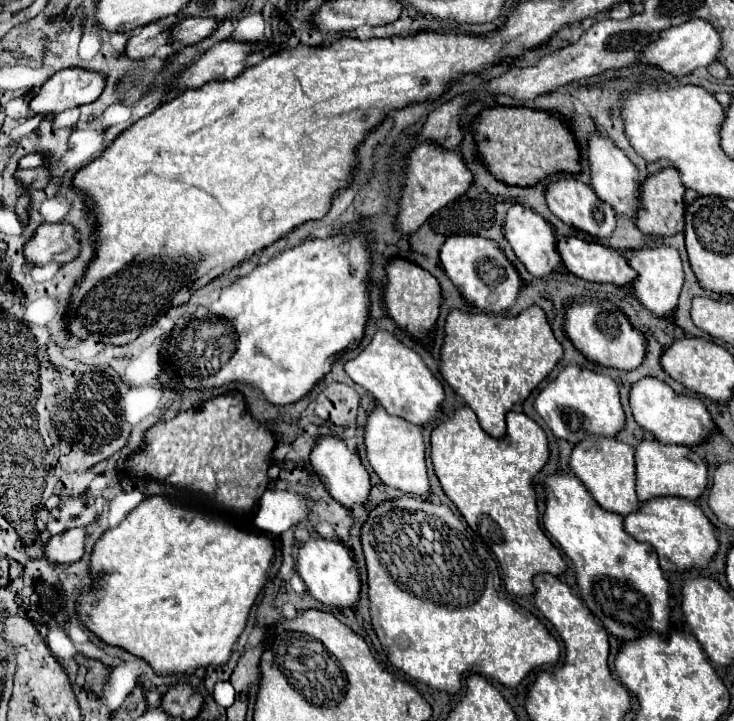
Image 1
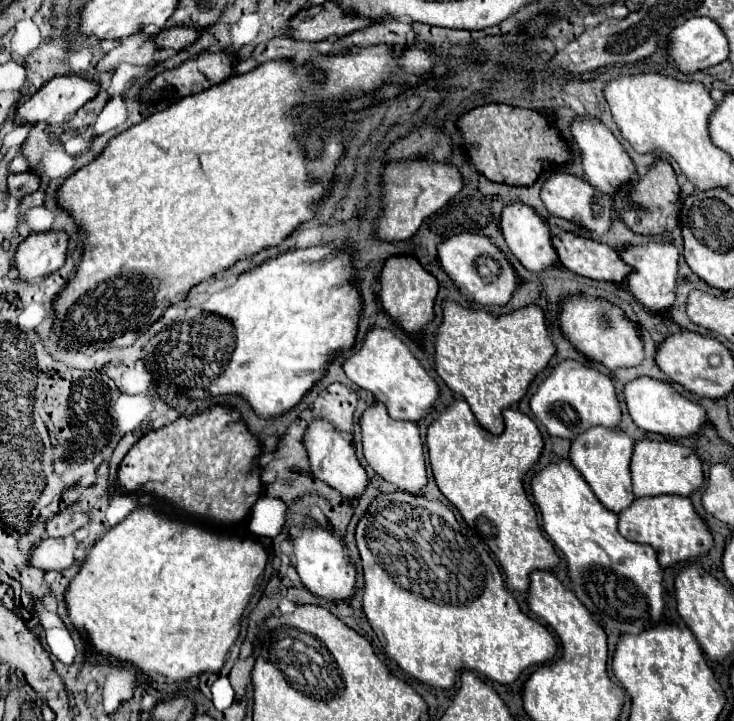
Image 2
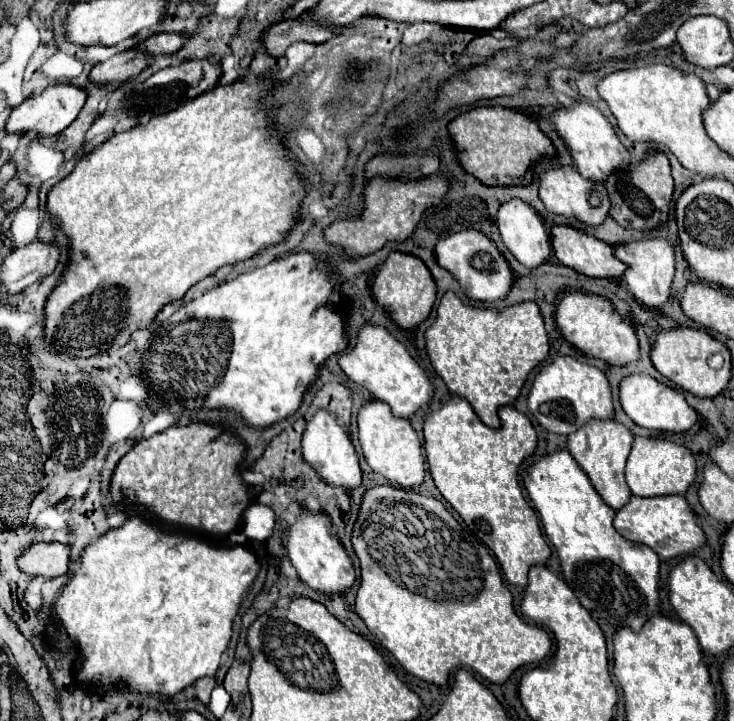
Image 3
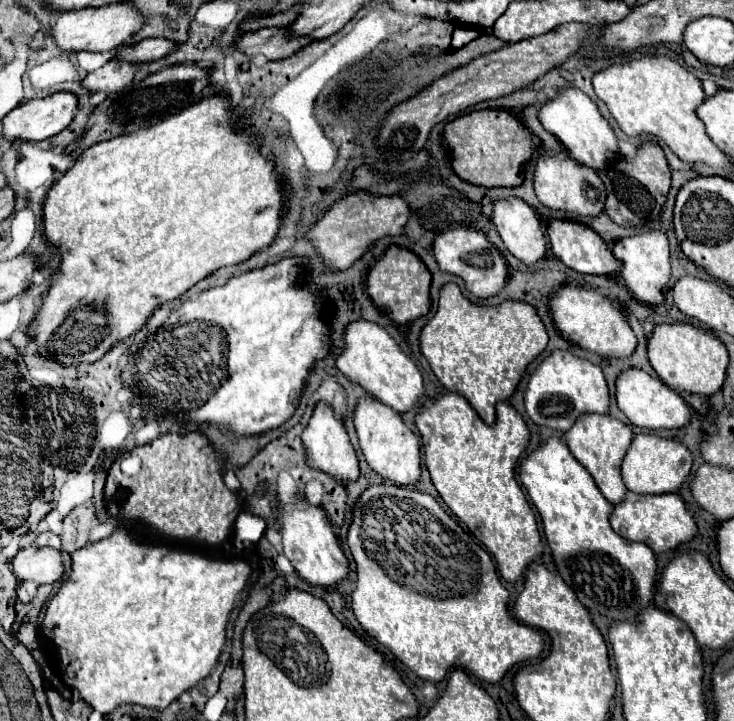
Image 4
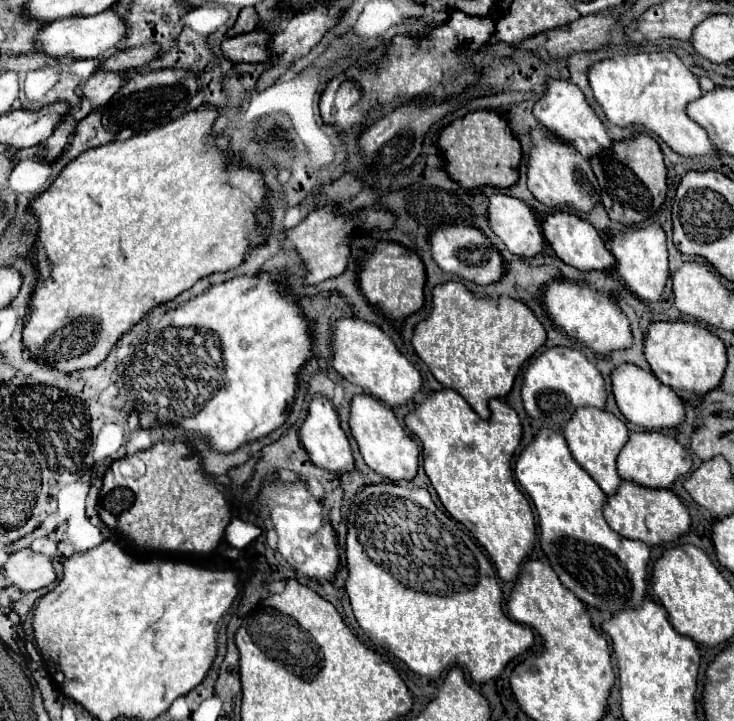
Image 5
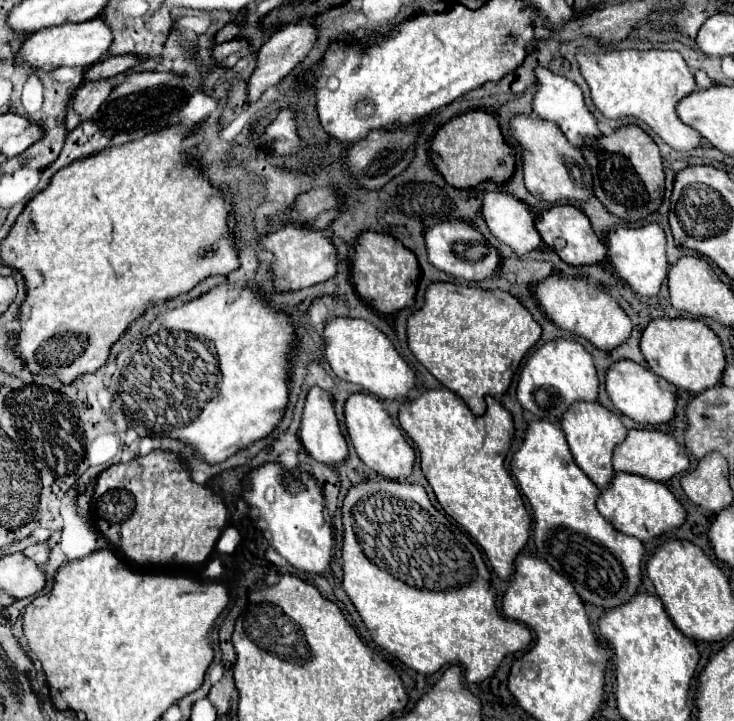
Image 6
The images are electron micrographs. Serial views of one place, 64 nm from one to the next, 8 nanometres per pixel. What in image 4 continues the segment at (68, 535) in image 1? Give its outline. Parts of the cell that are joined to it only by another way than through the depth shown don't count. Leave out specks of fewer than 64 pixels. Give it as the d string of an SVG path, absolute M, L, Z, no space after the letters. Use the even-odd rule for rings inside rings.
M28 546L14 556L12 572L20 584L36 582L38 586L42 586L42 584L54 584L56 580L60 580L64 568L62 568L62 558L58 550Z

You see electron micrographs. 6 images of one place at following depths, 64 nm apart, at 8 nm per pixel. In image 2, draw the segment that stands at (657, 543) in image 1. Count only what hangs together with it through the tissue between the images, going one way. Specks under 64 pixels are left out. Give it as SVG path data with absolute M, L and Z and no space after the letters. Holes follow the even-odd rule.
M654 496L654 498L636 498L628 508L618 514L618 532L638 544L650 544L662 566L672 566L676 562L692 560L712 548L712 536L694 512L690 498L684 496Z

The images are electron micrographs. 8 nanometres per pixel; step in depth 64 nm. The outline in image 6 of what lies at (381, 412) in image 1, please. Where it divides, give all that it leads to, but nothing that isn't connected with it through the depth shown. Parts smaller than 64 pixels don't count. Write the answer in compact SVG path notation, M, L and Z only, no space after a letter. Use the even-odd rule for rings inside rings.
M358 392L352 394L346 404L344 404L344 416L346 416L346 428L348 428L348 436L350 442L358 454L358 458L372 468L374 472L378 472L384 478L406 478L412 472L412 464L414 464L414 448L404 440L402 430L394 426L392 418L386 414L386 410L382 408L382 402L378 398L374 398L372 394L366 392Z

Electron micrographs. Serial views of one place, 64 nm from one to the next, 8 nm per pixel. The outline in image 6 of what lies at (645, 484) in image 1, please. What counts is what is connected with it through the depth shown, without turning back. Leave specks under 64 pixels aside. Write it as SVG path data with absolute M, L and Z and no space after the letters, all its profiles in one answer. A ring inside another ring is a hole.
M654 428L628 430L626 440L614 448L614 470L616 472L640 474L640 476L656 480L656 482L666 482L674 474L688 470L688 466L690 466L690 460L686 456L684 448L678 446L678 442L670 434L666 434L662 430L654 430Z

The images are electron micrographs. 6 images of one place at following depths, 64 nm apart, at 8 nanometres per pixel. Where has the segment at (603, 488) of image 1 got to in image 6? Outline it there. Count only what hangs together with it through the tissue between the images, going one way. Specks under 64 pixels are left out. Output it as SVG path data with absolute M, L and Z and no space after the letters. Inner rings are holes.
M578 400L572 404L572 408L568 408L562 418L560 418L560 428L564 428L570 452L578 464L580 470L586 472L586 476L602 490L606 488L606 484L610 482L614 468L612 468L612 450L616 444L620 444L626 436L626 426L622 424L620 416L606 410L602 404L598 402L584 402Z

